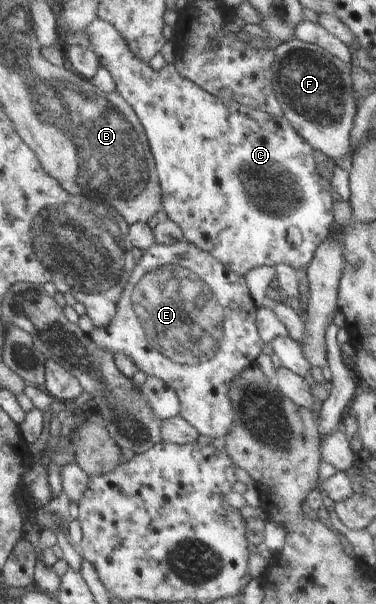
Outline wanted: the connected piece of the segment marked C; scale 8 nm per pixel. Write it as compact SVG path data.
M98 18L87 30L101 67L111 72L117 93L135 109L154 157L162 188L161 209L168 220L179 227L183 239L211 254L219 264L241 278L255 267L284 264L295 271L305 268L315 249L329 236L334 202L329 180L315 168L317 159L311 154L311 146L291 124L282 116L269 116L238 102L223 102L182 77L173 63L157 72L152 70L148 63L135 58L114 24Z

